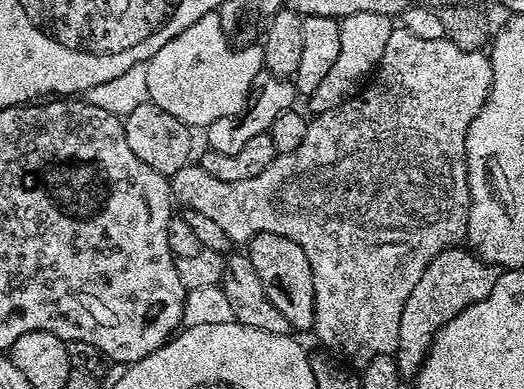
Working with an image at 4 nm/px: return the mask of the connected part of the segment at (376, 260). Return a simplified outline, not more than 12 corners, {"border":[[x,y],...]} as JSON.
{"border":[[392,27],[358,94],[257,178],[172,197],[232,242],[281,234],[313,333],[399,347],[469,226],[465,138],[493,70]]}

